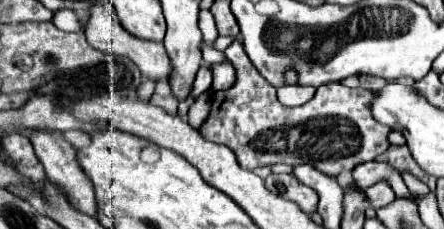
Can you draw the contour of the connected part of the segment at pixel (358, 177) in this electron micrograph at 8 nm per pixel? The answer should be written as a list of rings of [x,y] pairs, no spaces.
[[[367,162],[367,164],[359,164],[359,168],[353,170],[353,180],[365,190],[381,180],[385,180],[397,196],[411,196],[411,192],[407,190],[403,178],[401,178],[401,172],[395,170],[393,166],[389,166],[387,162]]]

